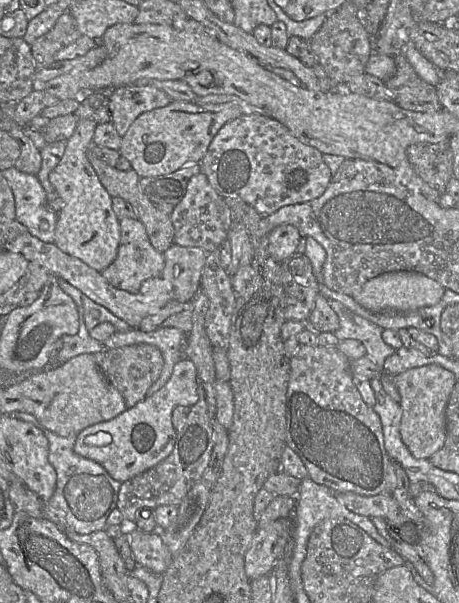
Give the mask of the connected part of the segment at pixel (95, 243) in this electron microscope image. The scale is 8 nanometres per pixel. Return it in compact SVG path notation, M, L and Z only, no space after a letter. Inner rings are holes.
M79 119L73 135L66 142L63 157L49 174L49 181L64 202L63 207L58 213L53 243L64 253L80 259L91 268L101 272L117 256L120 242L120 225L119 219L112 208L112 197L101 184L88 158L88 152L92 145L94 145L93 136L96 127L97 123L91 119Z

